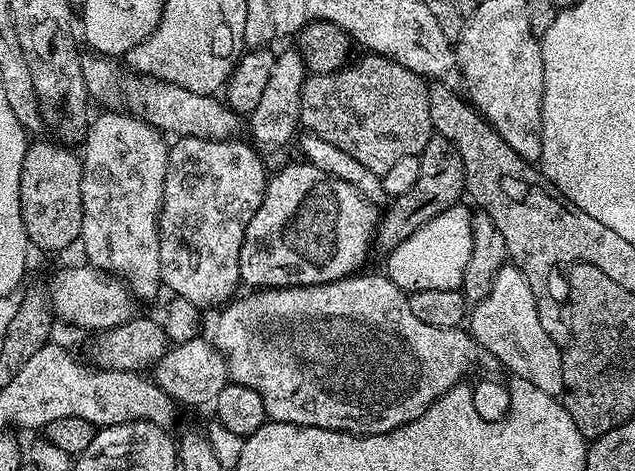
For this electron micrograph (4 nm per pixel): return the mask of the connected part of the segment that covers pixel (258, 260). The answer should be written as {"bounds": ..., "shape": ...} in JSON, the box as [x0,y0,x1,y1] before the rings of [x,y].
{"bounds":[240,161,380,289],"shape":[[[299,161],[282,167],[266,181],[264,201],[248,221],[244,245],[240,245],[240,280],[250,289],[311,287],[331,283],[361,272],[375,242],[380,211],[346,181],[329,176],[310,162]]]}

